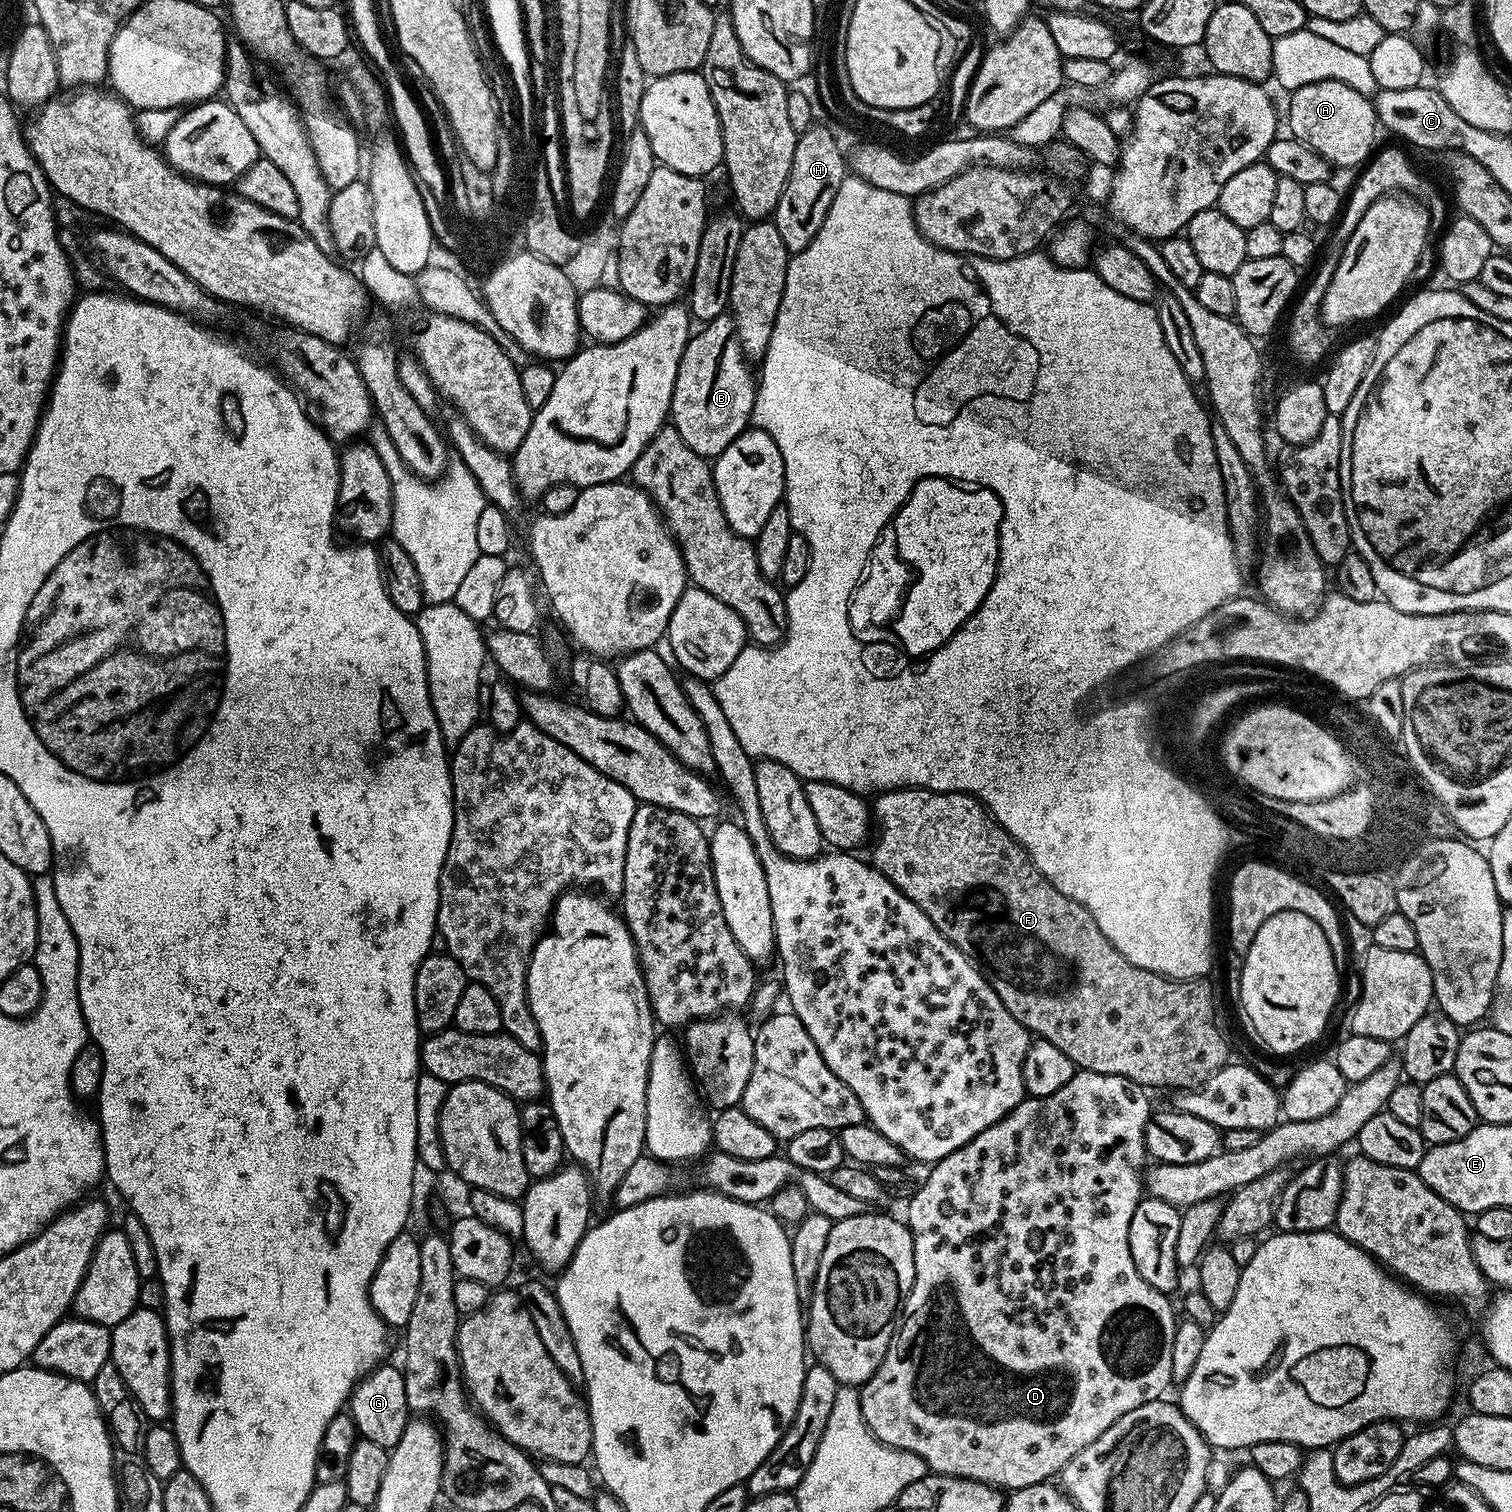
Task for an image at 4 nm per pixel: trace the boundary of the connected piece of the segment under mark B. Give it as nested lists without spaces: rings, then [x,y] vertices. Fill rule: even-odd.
[[[731,315],[709,320],[701,328],[704,329],[697,336],[689,335],[682,362],[678,362],[670,424],[690,450],[705,458],[715,458],[749,427],[758,380],[736,336]]]

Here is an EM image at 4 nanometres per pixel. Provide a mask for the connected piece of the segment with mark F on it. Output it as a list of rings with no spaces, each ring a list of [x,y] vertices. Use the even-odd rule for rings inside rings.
[[[894,788],[881,791],[877,796],[880,797],[876,801],[873,799],[870,804],[870,811],[874,817],[874,839],[871,841],[872,856],[870,855],[872,867],[877,868],[891,884],[898,886],[898,890],[902,890],[906,898],[914,902],[914,906],[918,906],[927,914],[936,929],[955,948],[962,950],[962,954],[966,954],[966,958],[971,960],[986,978],[994,994],[998,994],[1002,1006],[1006,1006],[1006,1010],[1010,1010],[1014,1019],[1028,1029],[1033,1037],[1058,1046],[1058,1050],[1062,1050],[1066,1058],[1076,1063],[1077,1069],[1121,1076],[1130,1082],[1141,1084],[1146,1090],[1198,1088],[1206,1082],[1206,1078],[1210,1078],[1229,1063],[1228,1044],[1224,1041],[1219,1026],[1216,1025],[1216,1004],[1212,1001],[1211,979],[1172,980],[1168,976],[1159,976],[1156,972],[1142,970],[1142,966],[1134,966],[1134,962],[1122,958],[1122,954],[1118,954],[1110,938],[1106,938],[1106,934],[1098,930],[1098,922],[1094,922],[1090,910],[1086,910],[1086,906],[1074,902],[1074,898],[1062,894],[1062,890],[1055,888],[1051,879],[1044,876],[1042,870],[1038,870],[1038,866],[1034,866],[1034,862],[1028,857],[1027,847],[1021,844],[1001,821],[992,819],[992,813],[975,796],[969,796],[966,792],[935,792],[929,788]]]

